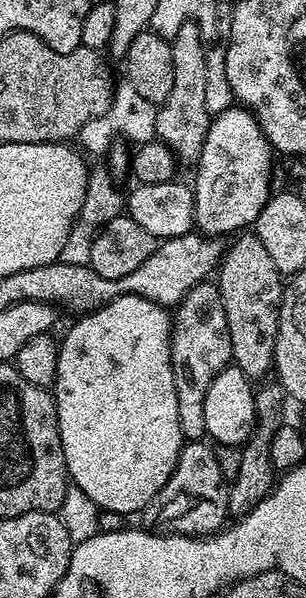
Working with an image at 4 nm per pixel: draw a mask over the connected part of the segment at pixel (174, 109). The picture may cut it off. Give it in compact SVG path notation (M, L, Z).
M189 21L176 30L170 42L170 57L174 61L174 86L170 89L170 97L159 104L156 112L156 138L176 154L177 164L195 165L200 159L202 145L213 120L206 105L206 40L200 34L199 26Z

